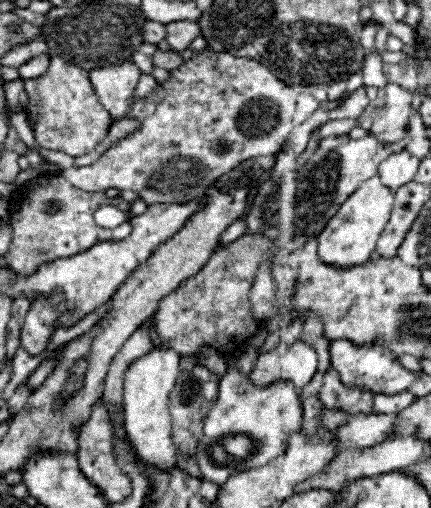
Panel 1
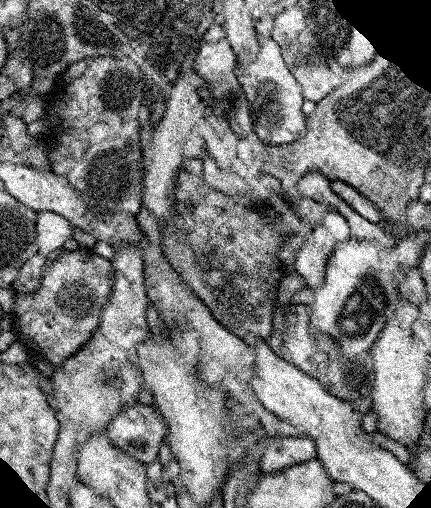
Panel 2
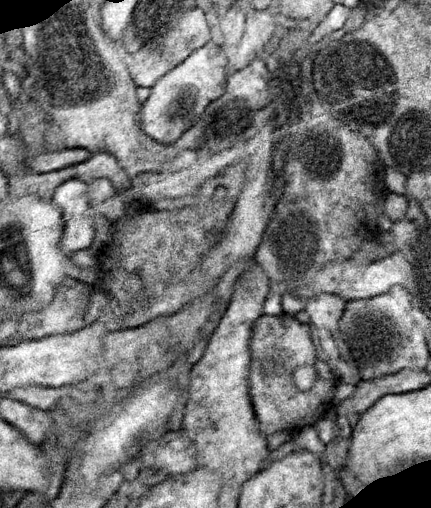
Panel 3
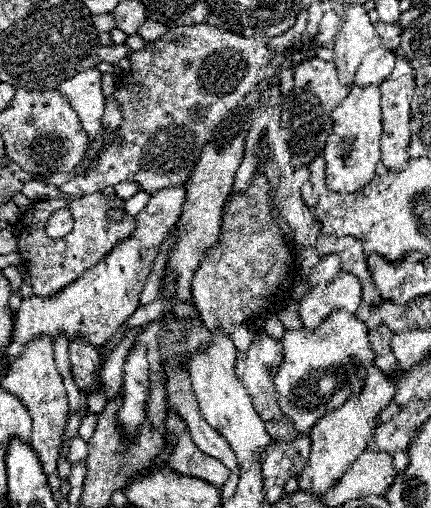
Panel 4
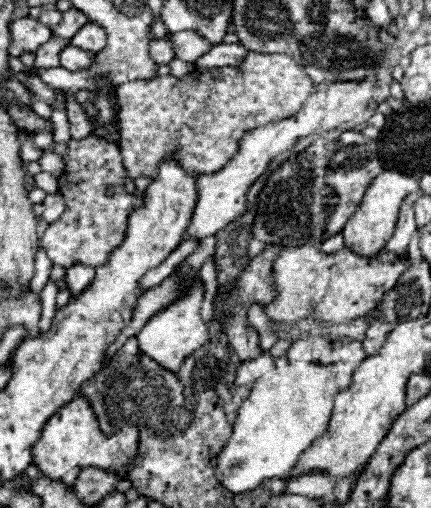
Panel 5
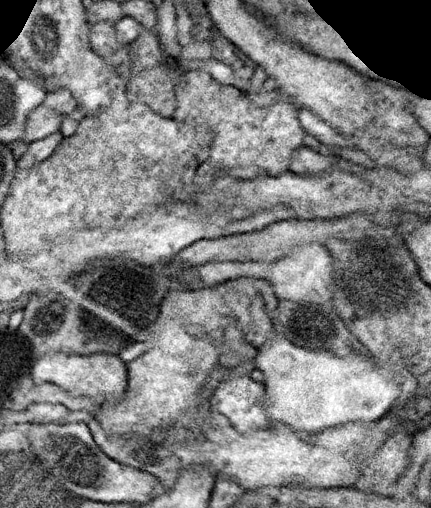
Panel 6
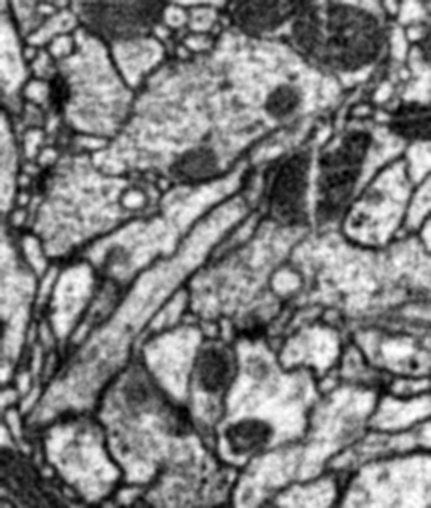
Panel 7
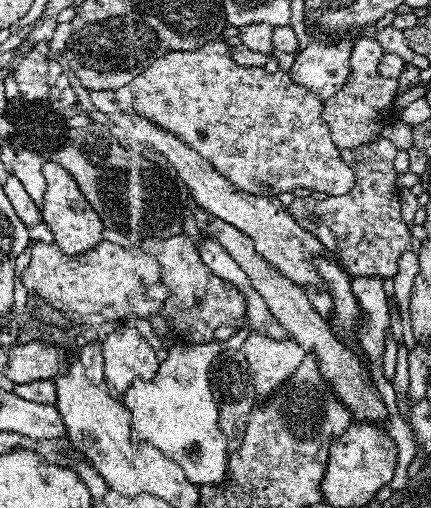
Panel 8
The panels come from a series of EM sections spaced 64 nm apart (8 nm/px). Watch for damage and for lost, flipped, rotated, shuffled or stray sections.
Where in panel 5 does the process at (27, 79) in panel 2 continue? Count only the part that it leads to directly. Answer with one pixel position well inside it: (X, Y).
(187, 45)

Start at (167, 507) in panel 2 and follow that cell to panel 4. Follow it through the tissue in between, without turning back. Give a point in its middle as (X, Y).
(78, 447)

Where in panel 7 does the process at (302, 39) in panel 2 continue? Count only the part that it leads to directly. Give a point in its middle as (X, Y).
(425, 198)

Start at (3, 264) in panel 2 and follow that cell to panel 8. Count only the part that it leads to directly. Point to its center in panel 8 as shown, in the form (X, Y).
(355, 116)

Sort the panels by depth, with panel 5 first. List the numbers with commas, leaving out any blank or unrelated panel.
5, 6, 8, 7, 1, 4, 3, 2

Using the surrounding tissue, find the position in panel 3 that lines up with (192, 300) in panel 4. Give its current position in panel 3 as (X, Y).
(162, 321)

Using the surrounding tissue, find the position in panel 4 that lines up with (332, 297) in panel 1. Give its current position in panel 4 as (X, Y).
(352, 218)

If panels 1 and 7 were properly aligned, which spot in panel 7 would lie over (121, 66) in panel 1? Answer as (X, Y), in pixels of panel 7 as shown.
(148, 48)

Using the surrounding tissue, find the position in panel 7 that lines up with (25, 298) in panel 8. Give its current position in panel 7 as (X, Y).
(418, 291)

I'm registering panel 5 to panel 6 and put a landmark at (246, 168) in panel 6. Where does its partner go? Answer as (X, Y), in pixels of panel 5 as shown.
(117, 236)

